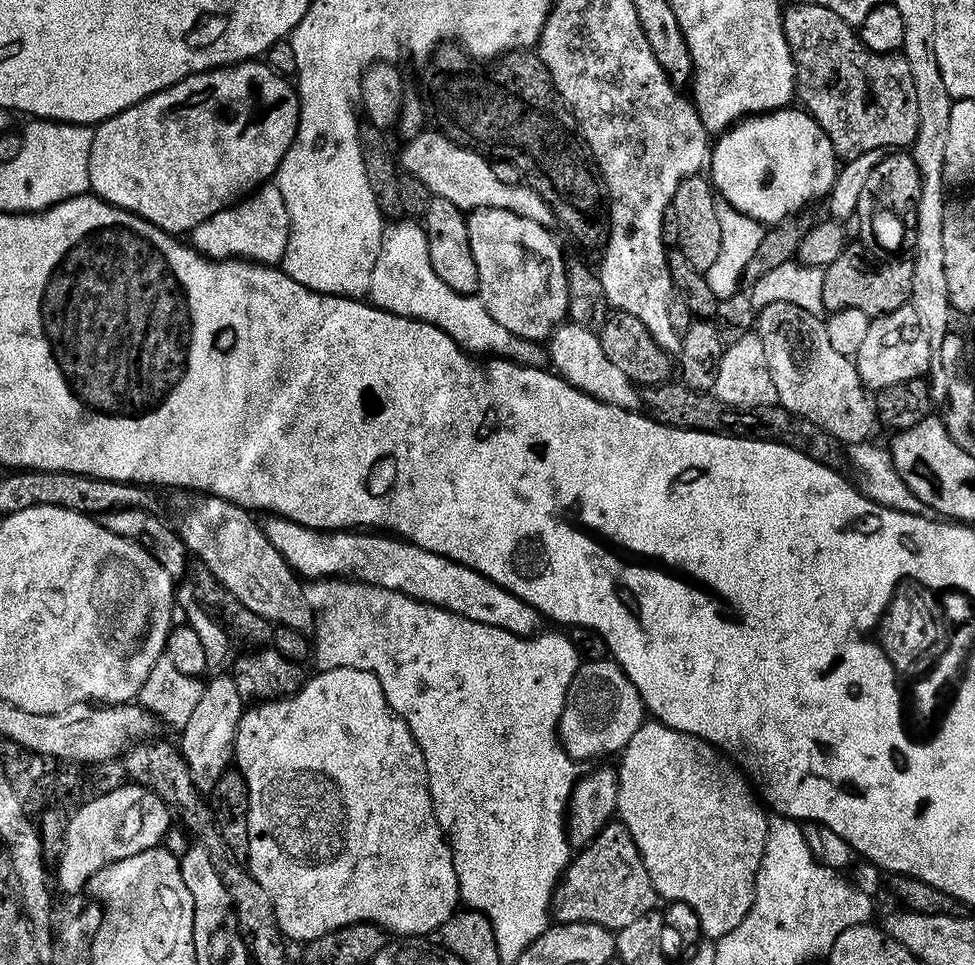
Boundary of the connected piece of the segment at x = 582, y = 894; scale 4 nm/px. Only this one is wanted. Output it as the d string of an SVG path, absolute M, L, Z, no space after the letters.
M613 822L583 849L584 852L575 857L568 865L560 887L554 897L554 920L556 924L597 924L609 930L619 930L630 926L634 922L645 919L655 904L658 897L650 876L644 866L644 859L640 856L634 838L629 834L624 825Z

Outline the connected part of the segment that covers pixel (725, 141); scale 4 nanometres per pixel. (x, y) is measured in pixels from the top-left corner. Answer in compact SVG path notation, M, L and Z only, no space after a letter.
M781 110L743 120L723 133L710 152L710 183L719 199L763 226L779 226L799 217L811 204L827 201L836 185L838 157L830 138L807 112L792 111Z

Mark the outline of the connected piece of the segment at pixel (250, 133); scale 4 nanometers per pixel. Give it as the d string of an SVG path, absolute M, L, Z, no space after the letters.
M245 62L233 64L226 68L218 68L214 72L203 72L184 80L178 86L169 88L166 92L159 92L157 96L150 97L146 102L118 114L107 120L105 124L95 129L93 138L93 149L89 154L89 182L91 191L95 193L104 203L112 205L123 212L131 213L133 216L153 224L164 234L177 234L184 232L191 234L202 222L214 218L214 214L226 211L240 203L241 200L252 195L257 188L263 188L279 172L290 146L296 140L300 129L300 98L295 87L292 88L287 79L276 75L272 68L260 62Z

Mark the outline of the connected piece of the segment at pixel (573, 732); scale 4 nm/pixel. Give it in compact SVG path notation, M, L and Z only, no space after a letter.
M596 658L581 663L570 686L560 719L560 745L566 755L577 762L615 757L623 753L645 723L644 704L624 672L611 659Z

